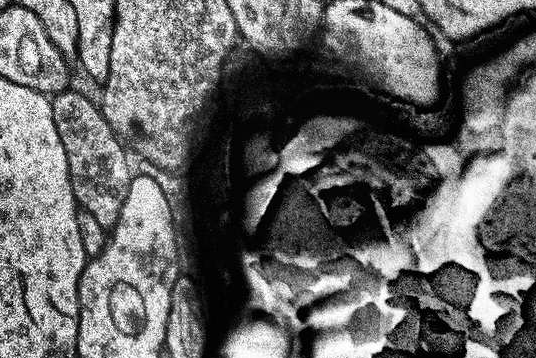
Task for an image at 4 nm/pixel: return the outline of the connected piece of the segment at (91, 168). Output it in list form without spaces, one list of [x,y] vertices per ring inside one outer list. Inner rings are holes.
[[[59,92],[51,99],[50,105],[52,118],[56,118],[56,134],[60,134],[64,154],[68,154],[74,201],[81,211],[92,214],[102,228],[109,230],[114,227],[132,175],[130,160],[118,141],[121,140],[119,133],[106,121],[101,107],[78,92]]]

